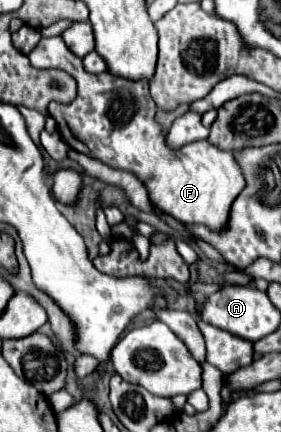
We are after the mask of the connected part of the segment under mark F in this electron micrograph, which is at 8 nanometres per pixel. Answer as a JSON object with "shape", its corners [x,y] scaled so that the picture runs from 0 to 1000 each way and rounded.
{"shape":[[[217,83],[146,88],[103,139],[125,157],[217,157],[274,185],[281,208],[253,241],[174,241],[174,259],[196,269],[210,310],[246,343],[302,352],[395,389],[473,398],[530,435],[544,468],[637,514],[801,532],[815,477],[829,477],[829,458],[872,435],[872,403],[822,352],[794,352],[737,324],[680,329],[630,352],[601,347],[587,310],[552,282],[559,245],[530,218],[530,199],[516,190],[416,181],[388,167],[310,171],[288,134],[238,116]]]}

